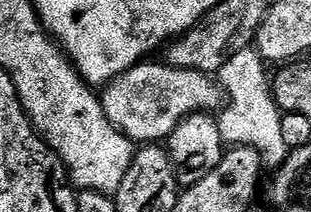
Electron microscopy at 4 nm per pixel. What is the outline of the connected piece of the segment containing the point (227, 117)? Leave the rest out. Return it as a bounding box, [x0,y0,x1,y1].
[216,46,290,170]

